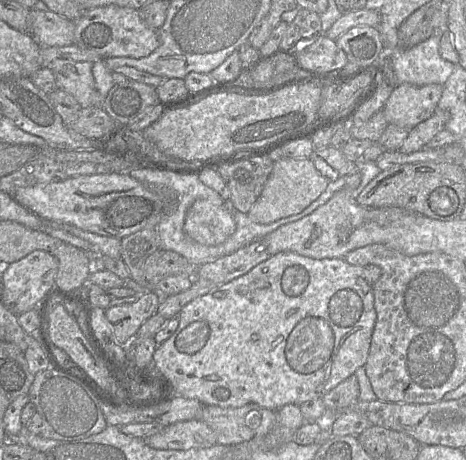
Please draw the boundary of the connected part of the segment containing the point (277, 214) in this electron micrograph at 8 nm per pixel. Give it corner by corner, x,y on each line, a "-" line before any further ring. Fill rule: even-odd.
283,157
274,163
261,195
247,215
253,222
269,224
301,213
325,191
328,182
329,180
315,168
310,158

